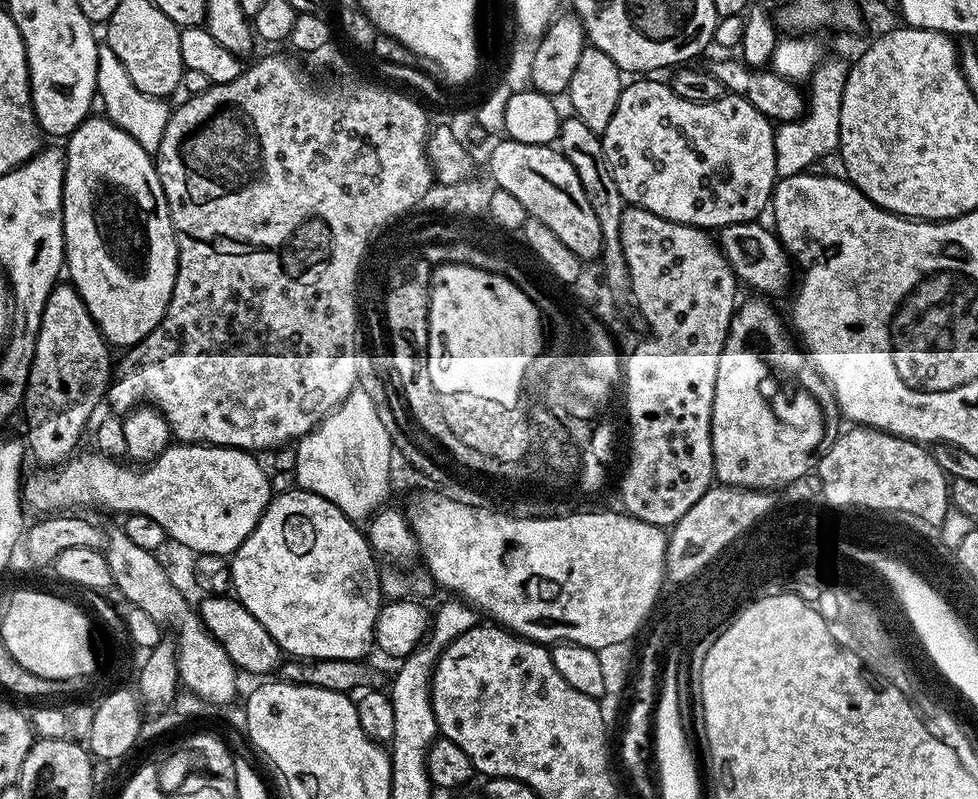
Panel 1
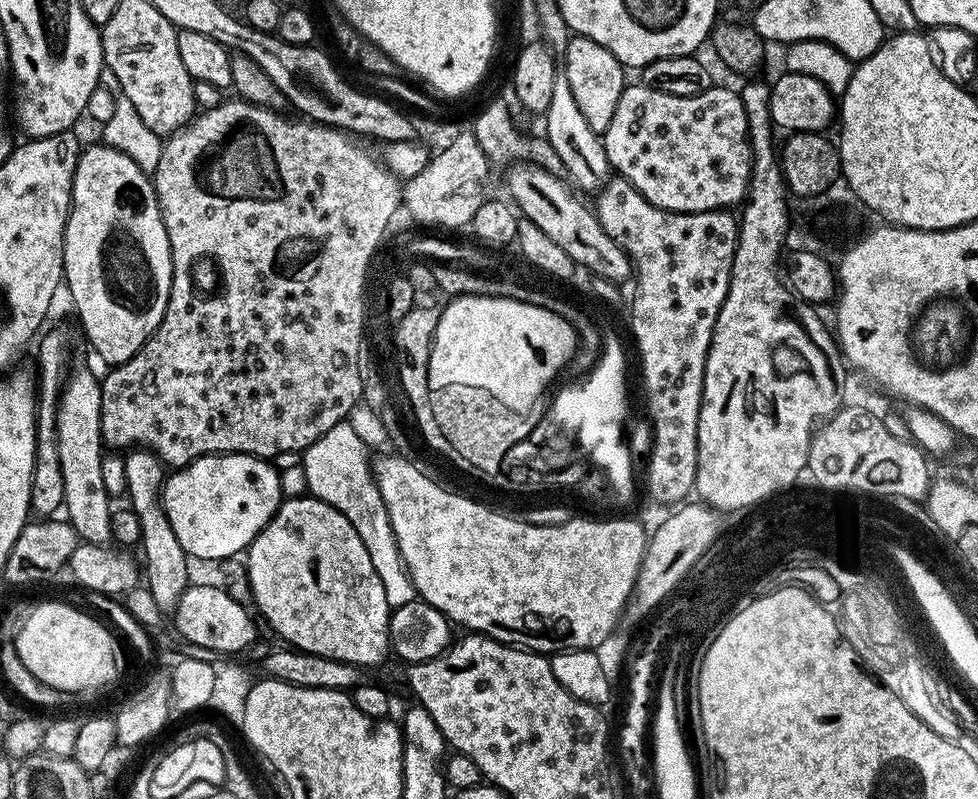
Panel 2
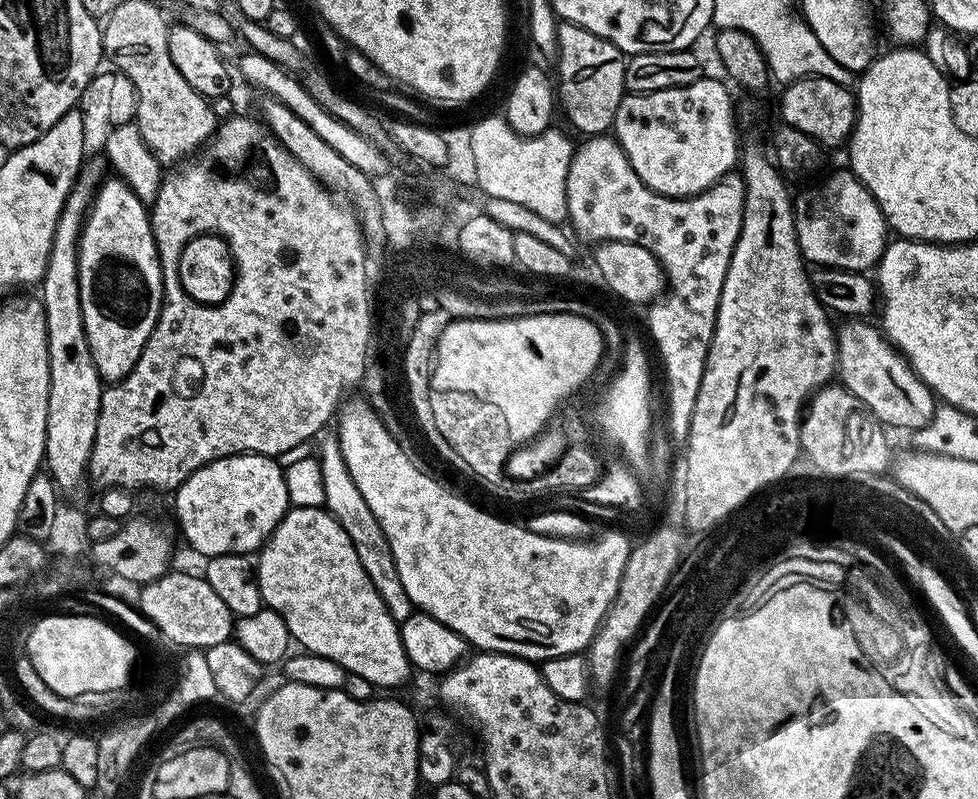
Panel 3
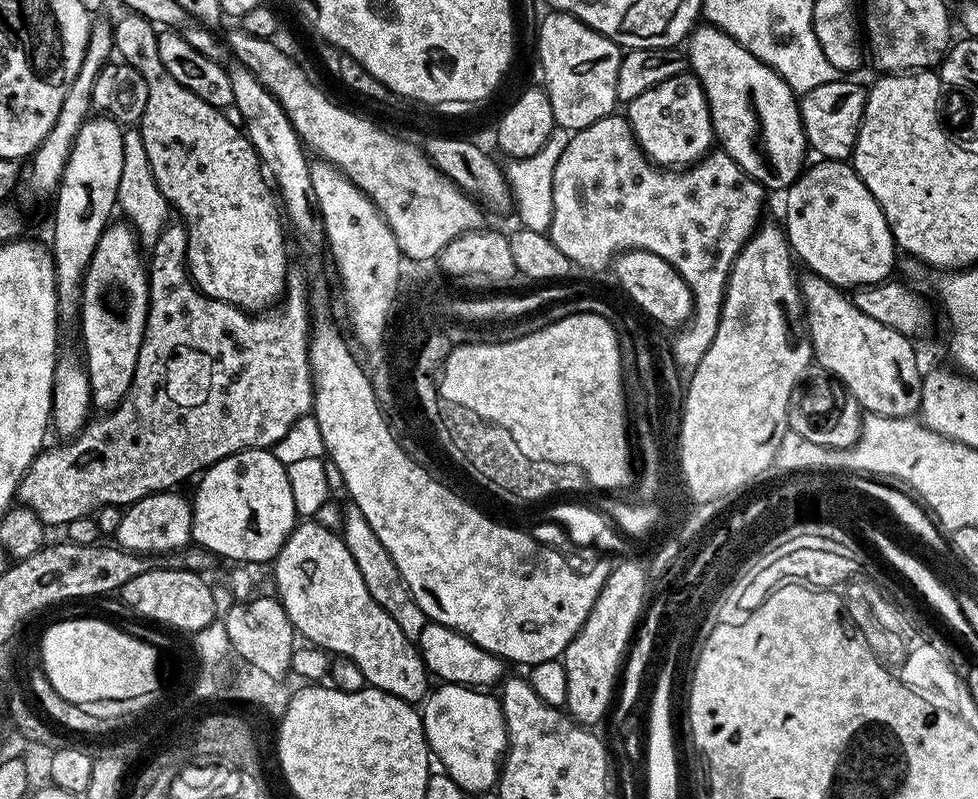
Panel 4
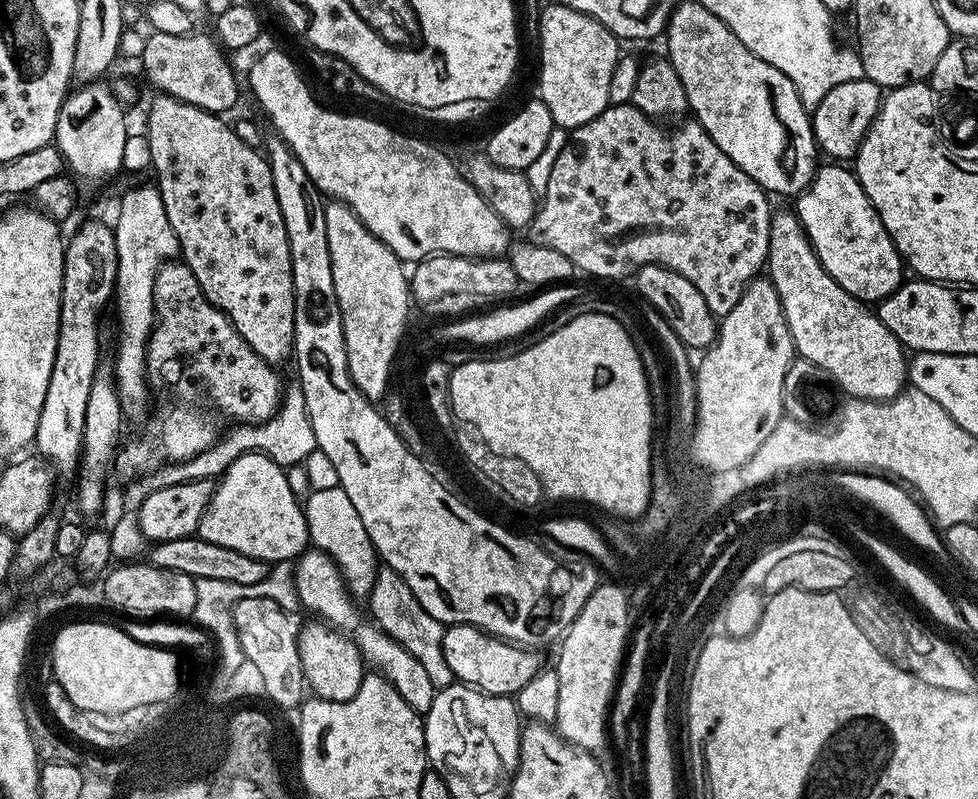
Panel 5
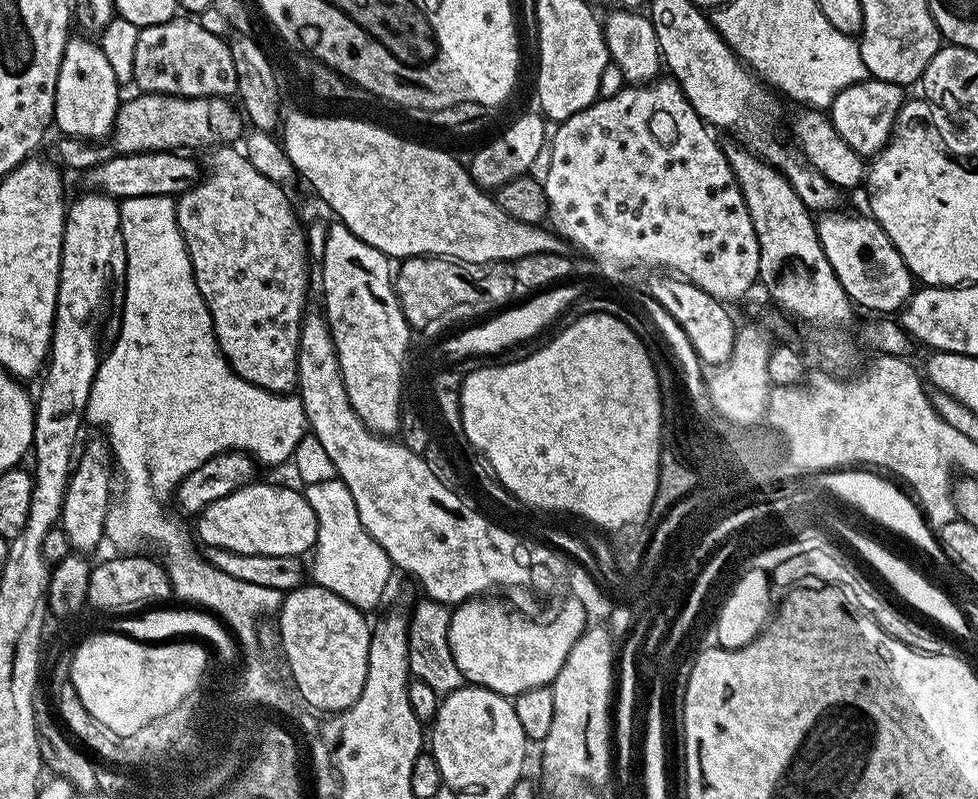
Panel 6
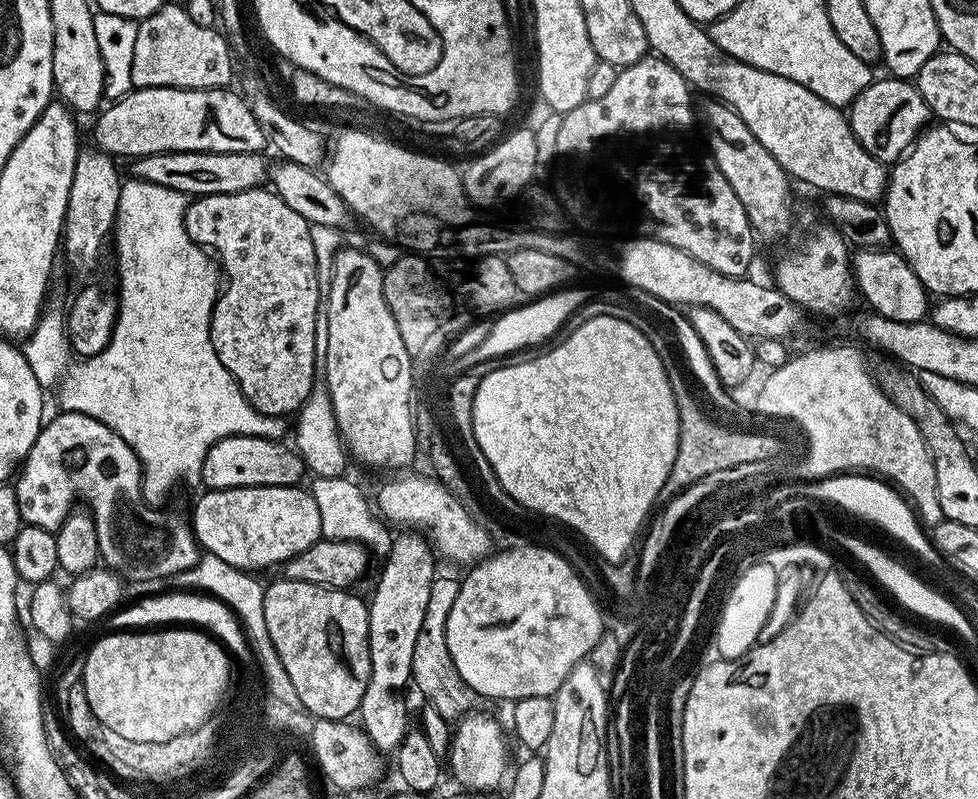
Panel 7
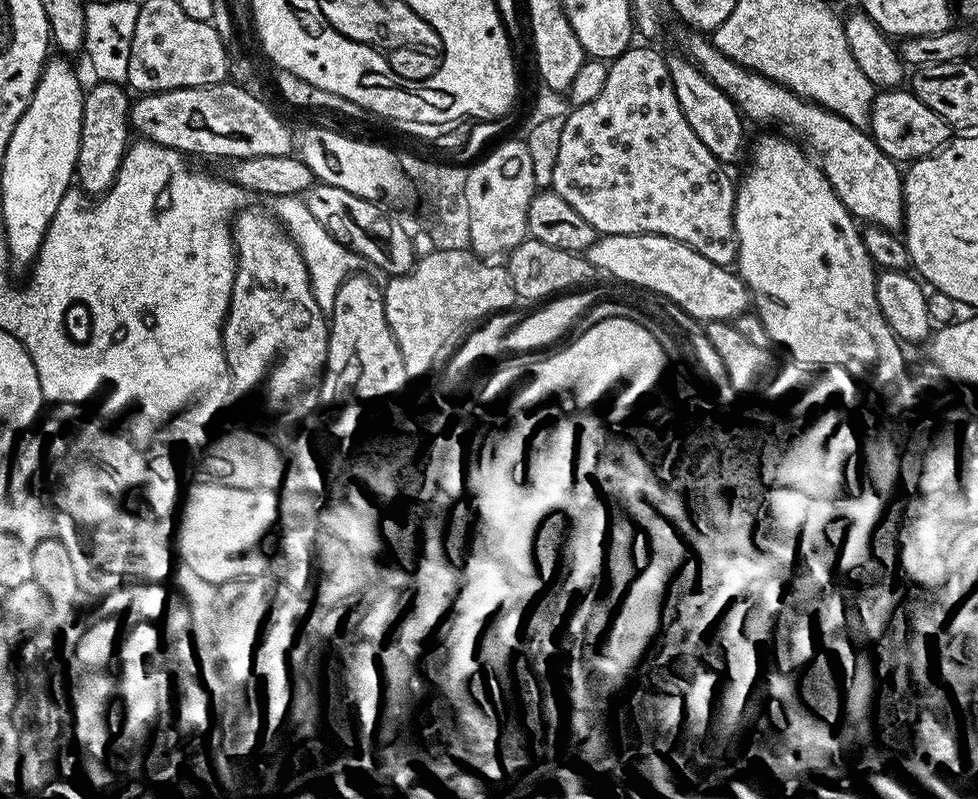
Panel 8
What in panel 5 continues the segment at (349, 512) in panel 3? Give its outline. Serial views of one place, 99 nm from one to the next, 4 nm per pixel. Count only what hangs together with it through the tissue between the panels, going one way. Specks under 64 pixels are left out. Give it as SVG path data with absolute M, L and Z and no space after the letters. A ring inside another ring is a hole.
M384 564L377 569L375 583L366 599L366 605L370 608L373 616L371 619L376 626L383 629L388 636L394 638L408 653L418 659L438 690L448 687L455 681L453 672L446 665L445 655L442 654L445 625L423 610L422 604L414 597L410 586L392 567Z

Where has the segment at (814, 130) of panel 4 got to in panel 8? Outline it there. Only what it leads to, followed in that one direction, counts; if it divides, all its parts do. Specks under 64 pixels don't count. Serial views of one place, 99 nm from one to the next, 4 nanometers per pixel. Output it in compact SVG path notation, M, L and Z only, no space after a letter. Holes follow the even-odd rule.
M903 87L880 90L872 97L872 109L868 115L868 128L872 141L886 153L891 160L911 162L932 156L953 139L954 130L942 118L934 114L926 102L922 102L910 90Z

